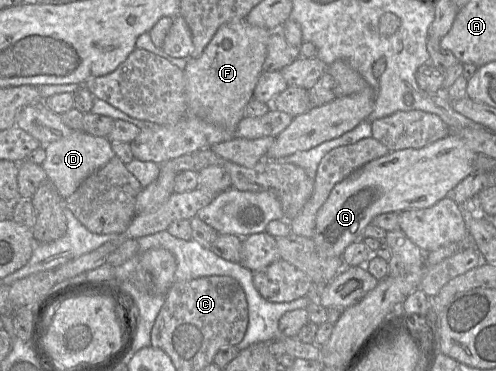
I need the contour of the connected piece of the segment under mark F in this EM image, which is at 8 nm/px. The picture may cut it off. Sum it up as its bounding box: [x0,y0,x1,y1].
[130,19,273,165]

